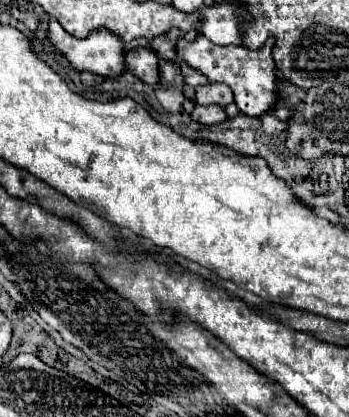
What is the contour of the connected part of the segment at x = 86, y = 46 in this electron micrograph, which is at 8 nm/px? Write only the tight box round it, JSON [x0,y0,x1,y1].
[48,18,124,78]

